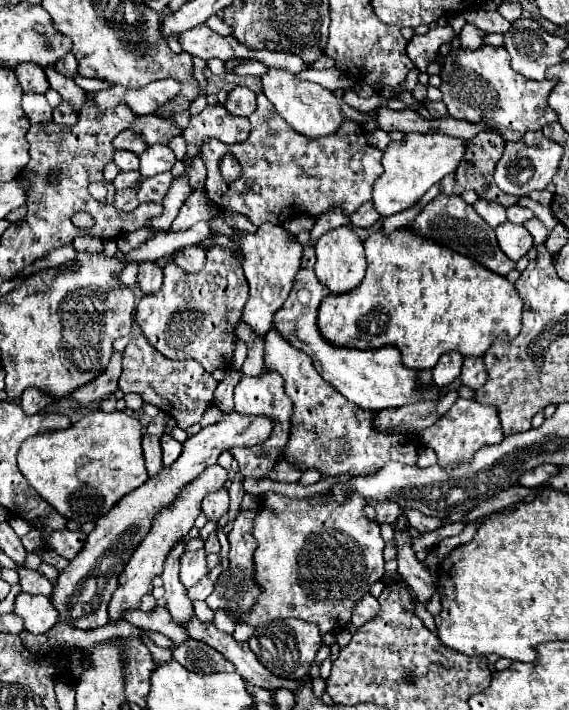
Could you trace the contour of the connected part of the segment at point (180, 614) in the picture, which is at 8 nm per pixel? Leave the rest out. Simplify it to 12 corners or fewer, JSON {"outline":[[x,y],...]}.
{"outline":[[181,540],[161,574],[167,610],[177,624],[193,616],[187,588],[179,580]]}

